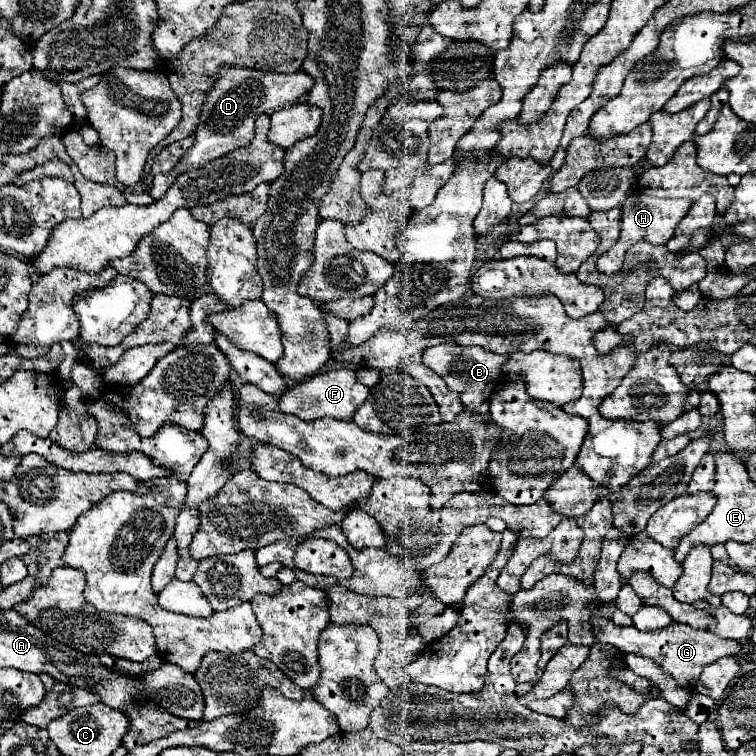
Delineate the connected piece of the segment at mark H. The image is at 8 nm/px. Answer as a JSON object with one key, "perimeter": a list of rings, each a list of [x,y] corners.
{"perimeter":[[[634,194],[634,196],[628,196],[626,202],[622,204],[622,230],[620,230],[620,238],[614,242],[614,246],[596,258],[596,268],[598,272],[606,274],[606,276],[614,276],[614,274],[620,274],[622,270],[622,264],[624,264],[624,254],[626,250],[638,242],[638,240],[646,240],[646,242],[652,242],[652,244],[666,244],[678,222],[686,216],[686,212],[690,210],[692,202],[688,200],[670,200],[670,198],[654,198],[654,196],[646,196],[646,194]]]}

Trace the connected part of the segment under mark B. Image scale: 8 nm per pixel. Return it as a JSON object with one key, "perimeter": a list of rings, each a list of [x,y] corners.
{"perimeter":[[[454,342],[428,348],[422,354],[424,366],[428,366],[432,372],[442,376],[448,388],[458,392],[462,404],[470,410],[480,408],[490,398],[490,394],[498,388],[498,384],[502,382],[502,366],[508,358],[510,358],[508,354],[492,354],[480,346],[458,346]]]}

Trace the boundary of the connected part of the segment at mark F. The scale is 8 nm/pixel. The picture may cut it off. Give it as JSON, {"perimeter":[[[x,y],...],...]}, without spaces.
{"perimeter":[[[336,368],[324,374],[316,374],[308,378],[308,382],[300,382],[292,386],[282,398],[280,398],[280,410],[286,414],[294,414],[300,420],[318,420],[324,416],[336,418],[336,420],[352,420],[356,408],[366,402],[370,394],[370,388],[358,382],[356,372],[352,368]]]}

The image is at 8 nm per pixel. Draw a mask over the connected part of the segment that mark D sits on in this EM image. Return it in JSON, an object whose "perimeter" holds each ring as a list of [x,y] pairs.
{"perimeter":[[[222,66],[212,82],[212,90],[208,90],[204,98],[204,106],[200,112],[200,120],[194,132],[194,146],[186,150],[186,154],[180,158],[176,168],[166,174],[158,174],[154,178],[152,188],[148,194],[152,200],[160,200],[162,194],[174,184],[174,180],[190,170],[198,170],[210,160],[216,160],[244,144],[248,144],[254,138],[254,120],[260,114],[274,114],[278,108],[284,108],[286,104],[294,104],[300,96],[306,96],[314,86],[314,78],[304,74],[304,70],[298,70],[294,74],[280,74],[280,72],[264,72],[264,70],[250,70],[246,66]]]}

